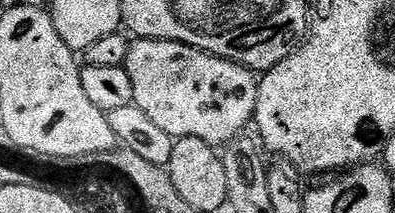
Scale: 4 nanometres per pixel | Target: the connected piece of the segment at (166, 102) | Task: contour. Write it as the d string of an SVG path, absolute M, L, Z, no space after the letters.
M134 39L123 65L131 78L133 103L177 140L199 138L214 146L240 137L257 110L258 77L223 56L212 56L174 40Z

